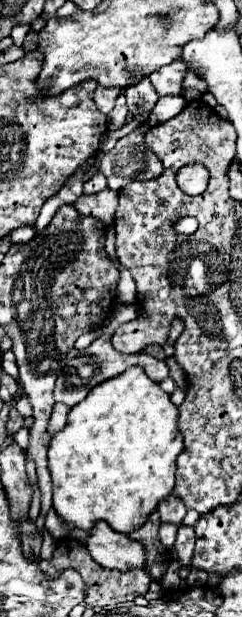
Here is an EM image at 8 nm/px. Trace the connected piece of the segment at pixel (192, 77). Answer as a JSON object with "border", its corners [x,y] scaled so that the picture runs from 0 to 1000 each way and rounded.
{"border":[[[777,117],[777,122],[764,125],[756,133],[760,143],[810,143],[835,152],[860,149],[855,136],[835,128],[818,126],[806,118]]]}

